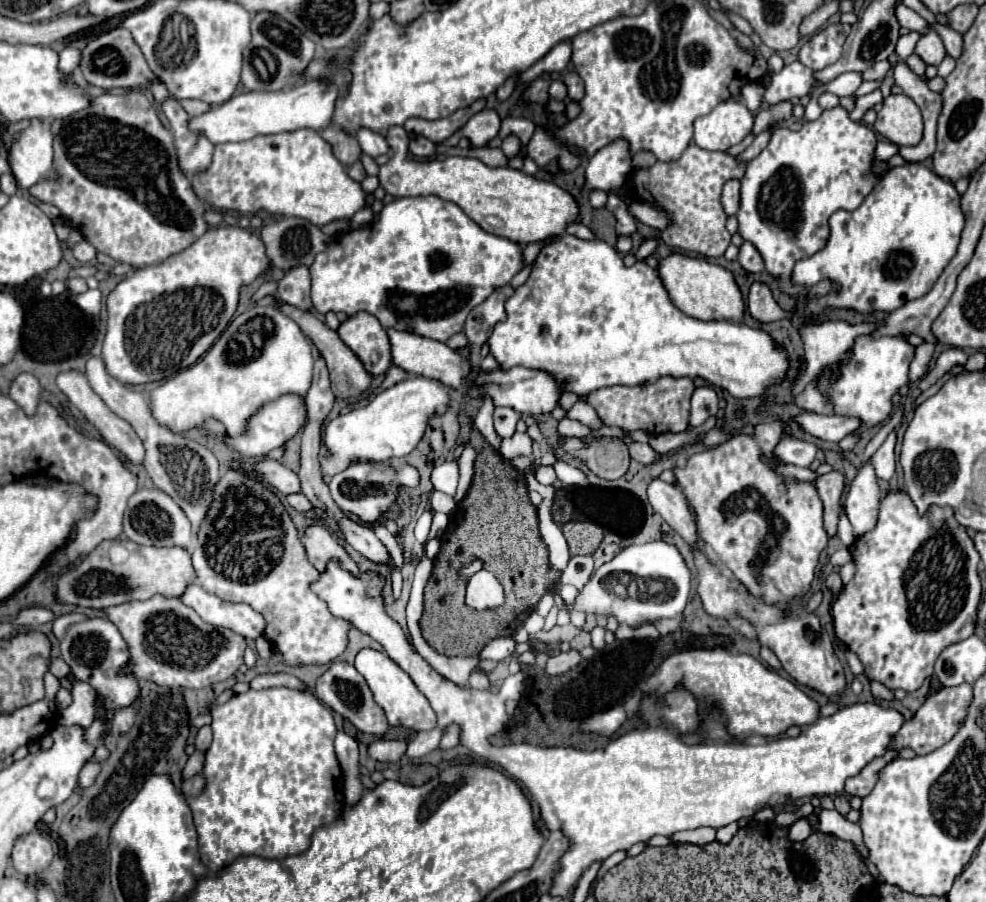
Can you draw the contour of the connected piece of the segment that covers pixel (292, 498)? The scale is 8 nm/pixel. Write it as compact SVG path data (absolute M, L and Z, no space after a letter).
M290 494L290 496L286 496L286 500L298 512L310 512L312 510L312 506L310 506L310 502L308 502L308 498L304 494Z

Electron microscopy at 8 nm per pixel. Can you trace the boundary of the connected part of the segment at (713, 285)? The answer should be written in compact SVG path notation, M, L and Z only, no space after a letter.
M668 254L658 264L658 276L676 308L698 320L742 320L744 300L734 276L722 266L684 254Z

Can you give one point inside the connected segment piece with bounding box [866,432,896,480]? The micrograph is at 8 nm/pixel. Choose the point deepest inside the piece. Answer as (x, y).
(883, 461)

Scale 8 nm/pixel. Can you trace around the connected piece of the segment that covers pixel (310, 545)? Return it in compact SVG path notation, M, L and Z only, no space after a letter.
M310 526L304 534L304 546L310 562L318 572L324 572L330 560L338 560L346 572L350 572L352 576L360 576L356 562L346 554L342 546L338 546L338 542L324 526Z

